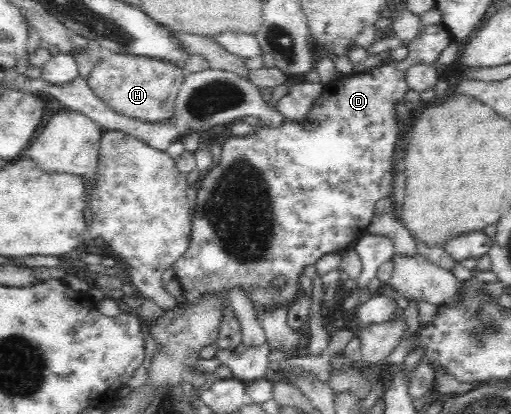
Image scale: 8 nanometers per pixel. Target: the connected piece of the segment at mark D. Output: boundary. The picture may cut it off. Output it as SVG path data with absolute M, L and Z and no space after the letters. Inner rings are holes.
M445 24L428 25L420 28L418 36L414 36L406 46L409 49L408 56L401 61L386 61L381 66L366 72L358 74L350 74L342 76L332 83L328 83L323 87L320 96L314 100L312 109L304 123L296 123L294 121L286 121L280 127L266 127L265 125L256 129L255 132L247 136L230 136L226 142L216 150L217 160L211 171L198 183L198 200L195 207L195 213L192 221L190 245L184 257L181 257L174 265L175 278L183 286L185 290L185 300L188 302L196 302L200 296L215 292L219 296L226 296L232 286L241 286L246 292L251 294L257 310L264 310L264 306L268 304L287 304L292 302L298 296L301 290L298 278L302 275L304 266L308 264L316 264L320 258L326 254L346 253L358 243L367 232L367 228L374 217L374 204L380 198L390 197L393 192L394 172L394 152L396 152L396 144L400 140L400 130L398 128L398 117L396 108L400 103L404 102L406 93L409 91L407 87L406 75L408 69L417 64L431 65L446 46L454 39ZM306 124L316 124L310 132L306 129Z

